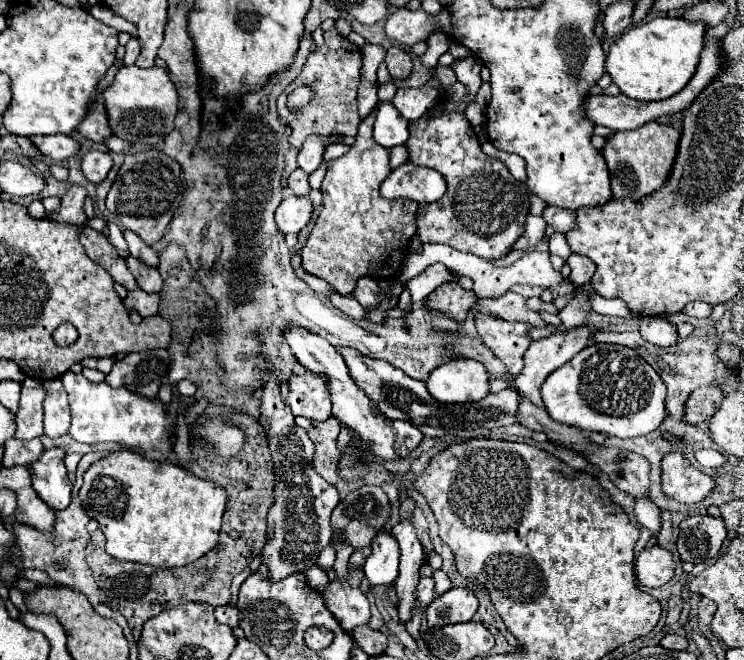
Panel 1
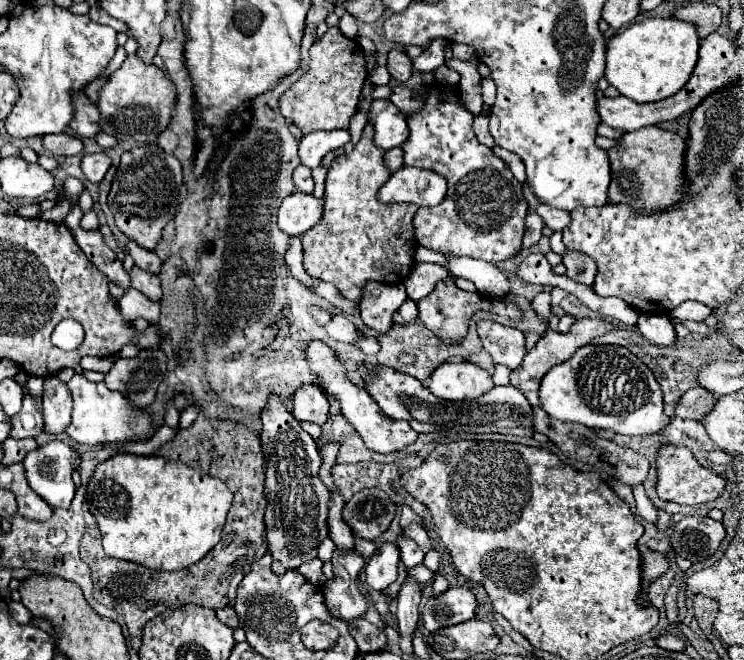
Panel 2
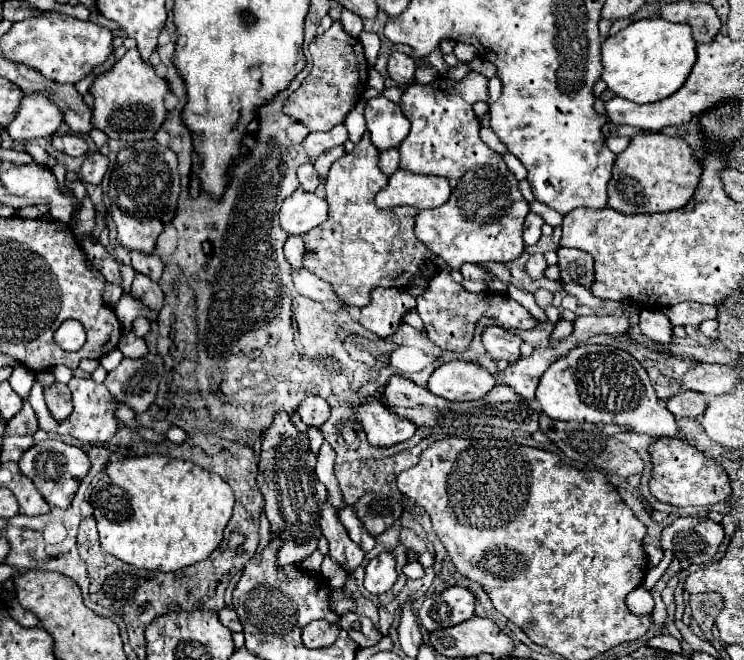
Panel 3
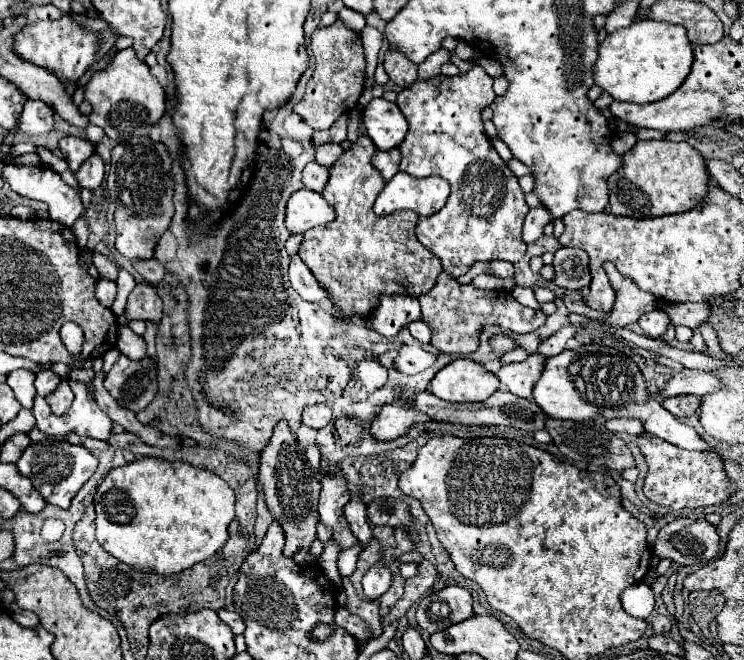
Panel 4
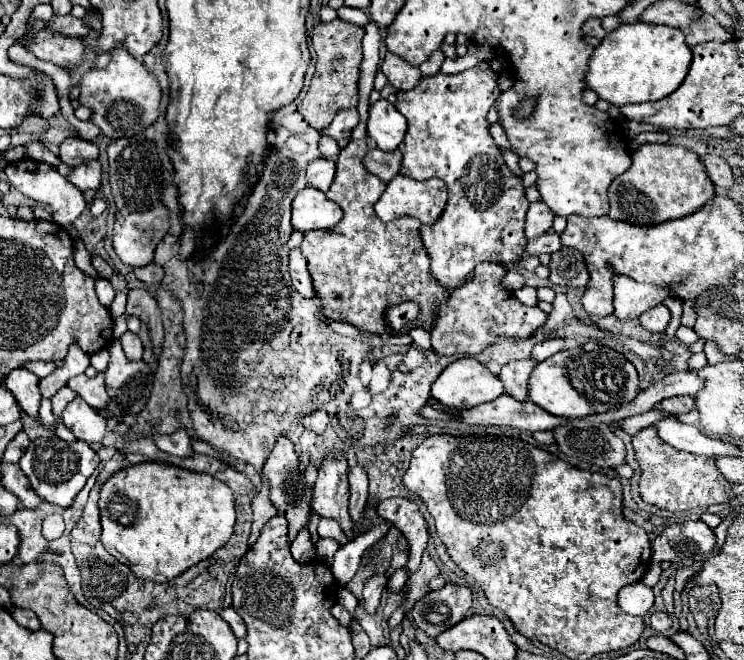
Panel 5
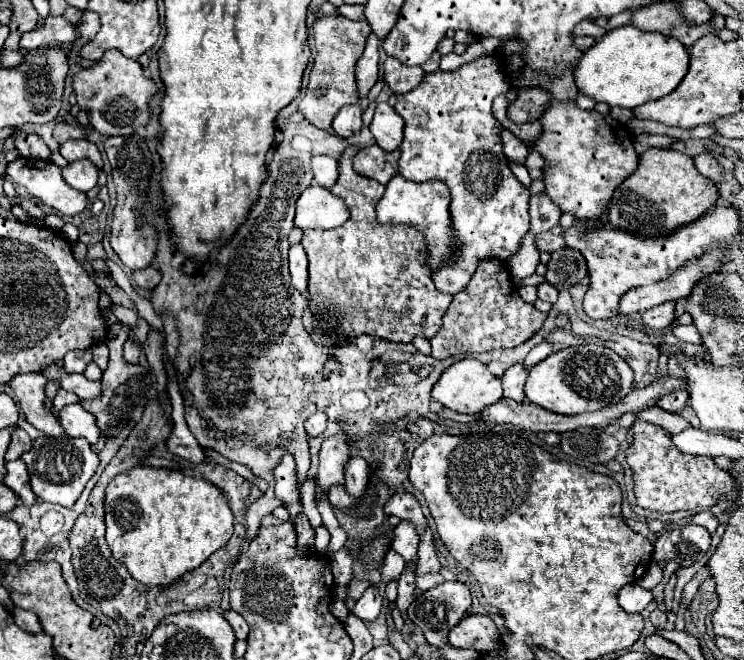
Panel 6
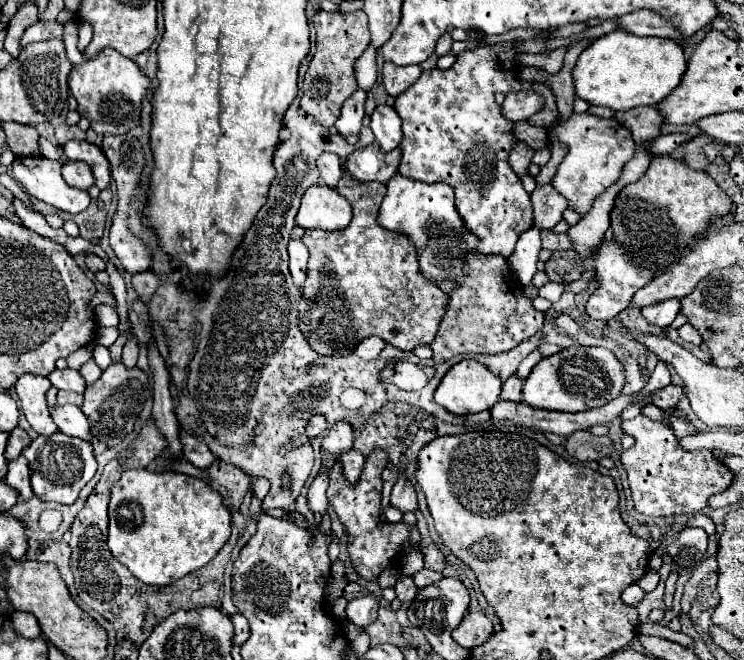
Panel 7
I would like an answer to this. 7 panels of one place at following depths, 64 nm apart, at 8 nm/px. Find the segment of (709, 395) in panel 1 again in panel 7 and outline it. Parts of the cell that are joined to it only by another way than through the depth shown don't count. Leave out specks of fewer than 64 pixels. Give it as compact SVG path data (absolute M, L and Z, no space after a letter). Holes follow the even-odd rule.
M670 384L666 388L660 388L654 396L654 406L662 408L662 410L674 410L676 404L684 398L684 390L682 386L676 386L676 384Z

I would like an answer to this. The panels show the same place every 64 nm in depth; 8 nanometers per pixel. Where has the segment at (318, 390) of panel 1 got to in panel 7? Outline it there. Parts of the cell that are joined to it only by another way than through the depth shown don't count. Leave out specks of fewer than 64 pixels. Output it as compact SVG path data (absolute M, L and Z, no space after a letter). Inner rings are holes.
M314 414L306 424L306 436L322 436L326 432L326 418L322 414Z

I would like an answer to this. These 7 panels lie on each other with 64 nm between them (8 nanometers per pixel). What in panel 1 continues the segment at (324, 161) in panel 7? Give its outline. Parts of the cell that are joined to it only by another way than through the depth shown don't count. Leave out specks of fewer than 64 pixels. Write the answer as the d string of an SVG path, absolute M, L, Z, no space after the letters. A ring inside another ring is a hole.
M296 168L290 176L288 176L288 188L296 194L296 196L308 196L310 186L308 186L308 174L300 172L300 168Z

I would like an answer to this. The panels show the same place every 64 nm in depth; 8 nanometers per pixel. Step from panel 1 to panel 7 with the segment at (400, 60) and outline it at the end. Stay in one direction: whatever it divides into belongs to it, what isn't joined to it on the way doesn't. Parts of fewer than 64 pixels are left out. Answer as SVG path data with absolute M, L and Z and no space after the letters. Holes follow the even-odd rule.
M384 62L382 82L390 96L400 96L406 92L422 74L420 66L396 66L392 62Z

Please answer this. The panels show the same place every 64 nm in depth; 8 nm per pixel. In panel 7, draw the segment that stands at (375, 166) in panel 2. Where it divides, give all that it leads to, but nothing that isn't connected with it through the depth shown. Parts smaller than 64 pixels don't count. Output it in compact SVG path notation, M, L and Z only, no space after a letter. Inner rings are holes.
M344 172L334 190L348 196L354 216L344 230L305 230L302 242L310 252L310 260L308 278L298 304L298 324L302 334L314 350L326 350L330 354L338 354L338 350L348 352L346 344L356 344L356 314L360 310L360 340L366 336L378 336L403 351L429 345L446 312L448 296L422 274L414 242L376 222L378 206L384 198L384 186L380 182L354 180Z

